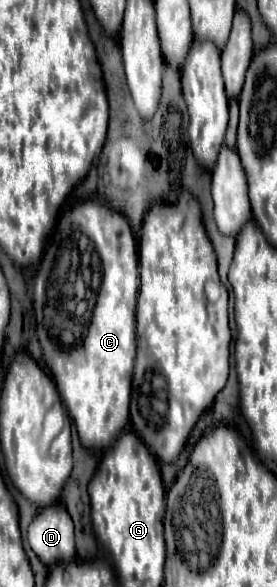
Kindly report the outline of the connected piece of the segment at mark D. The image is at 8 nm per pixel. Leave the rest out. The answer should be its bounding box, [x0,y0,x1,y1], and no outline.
[29,503,75,565]

